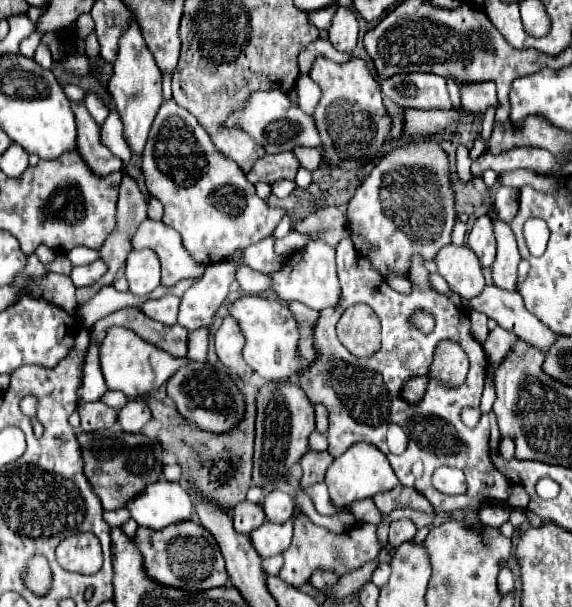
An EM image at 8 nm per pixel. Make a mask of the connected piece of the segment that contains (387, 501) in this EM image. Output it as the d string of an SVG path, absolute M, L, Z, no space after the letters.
M398 485L396 489L392 491L384 491L384 493L378 493L372 497L380 515L382 515L382 521L378 525L377 535L378 539L382 541L382 545L386 547L388 543L388 525L390 525L390 511L398 509L398 507L412 507L412 509L418 509L418 511L432 511L432 505L426 501L424 495L420 495L418 491L410 489L410 487L402 487Z

